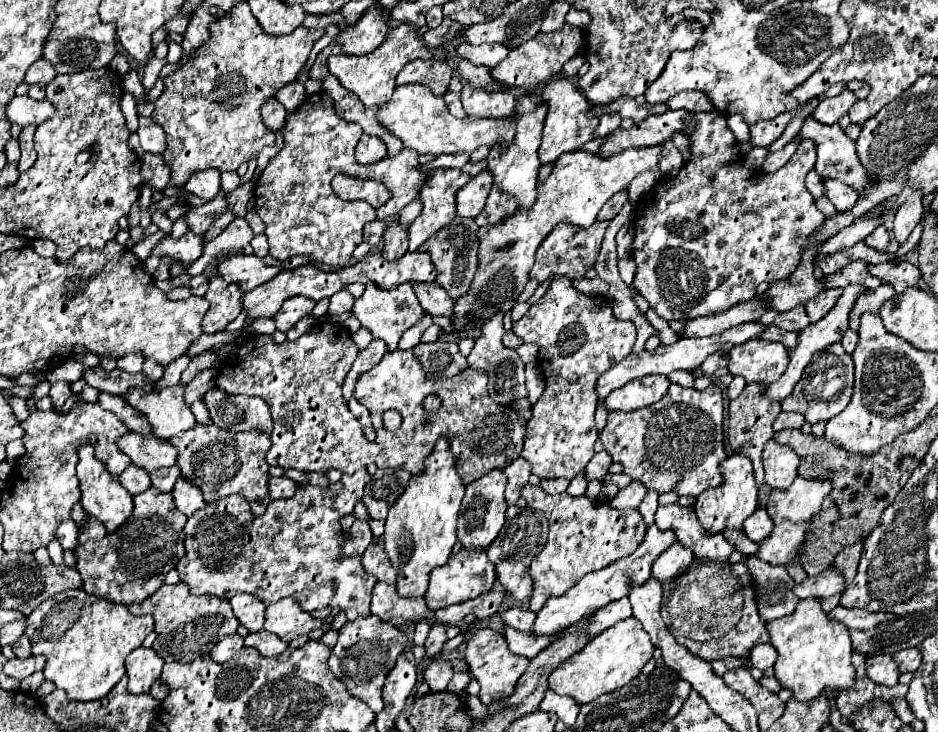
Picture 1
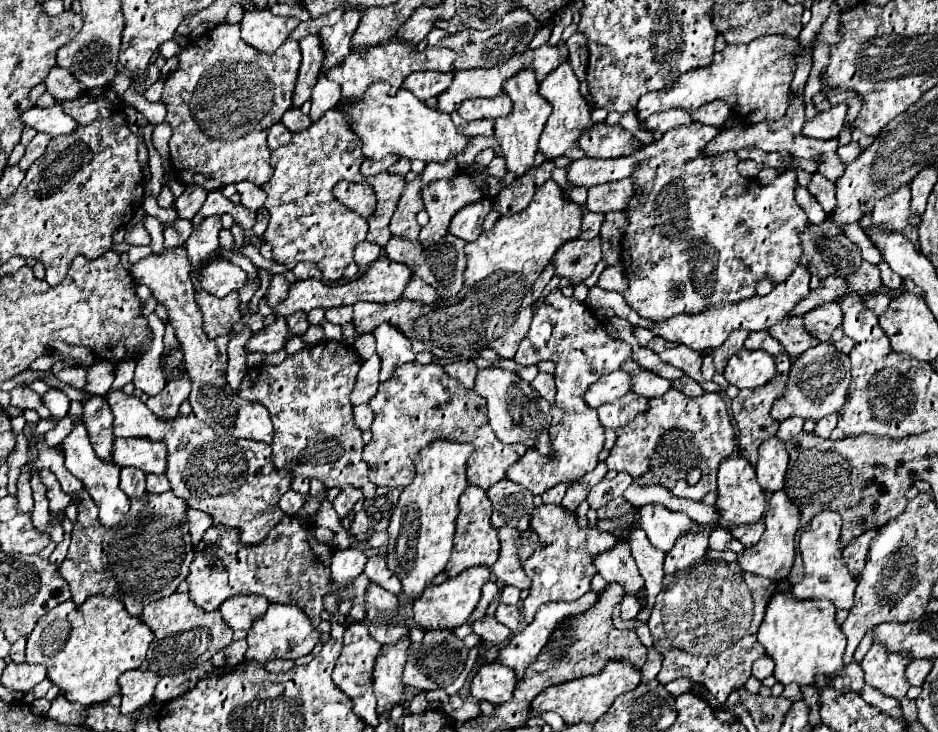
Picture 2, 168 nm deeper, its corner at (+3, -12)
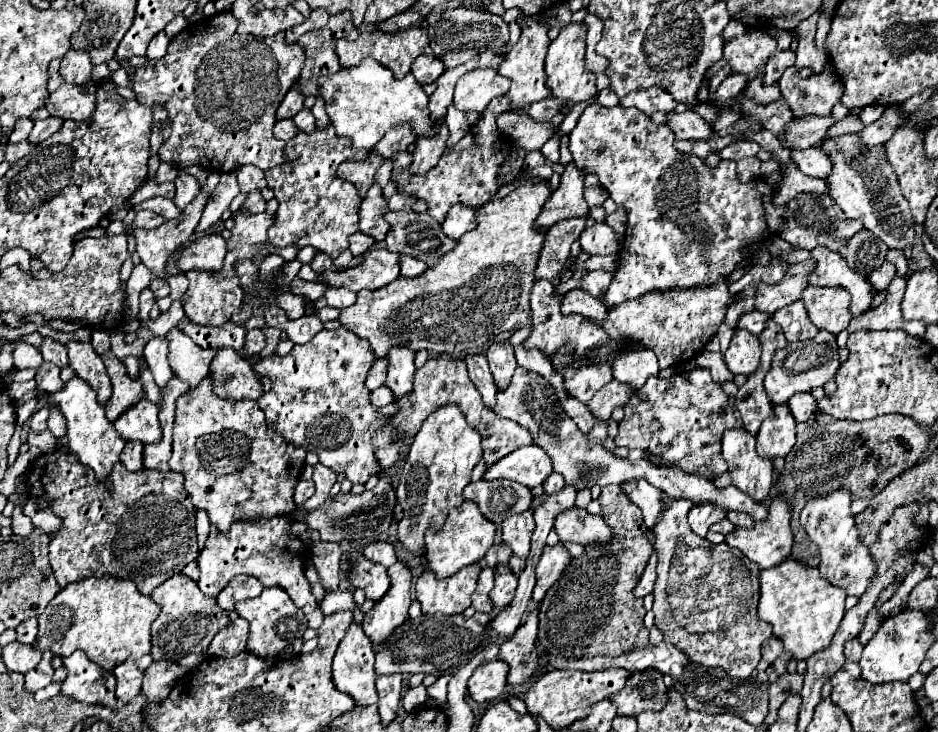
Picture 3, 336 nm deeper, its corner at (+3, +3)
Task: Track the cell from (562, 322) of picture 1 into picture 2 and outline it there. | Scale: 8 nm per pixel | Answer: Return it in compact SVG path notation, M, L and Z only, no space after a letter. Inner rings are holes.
M552 289L548 297L540 303L534 313L528 335L520 341L518 353L514 357L520 365L538 365L544 359L554 361L556 365L556 403L552 405L552 445L554 457L542 457L536 449L528 449L526 455L506 471L506 479L522 485L534 495L542 495L558 483L572 483L582 479L598 465L598 453L604 449L604 427L598 421L596 409L584 403L586 389L598 381L602 375L620 369L620 365L632 355L628 343L612 339L602 319L594 311L572 297L564 297L560 289Z

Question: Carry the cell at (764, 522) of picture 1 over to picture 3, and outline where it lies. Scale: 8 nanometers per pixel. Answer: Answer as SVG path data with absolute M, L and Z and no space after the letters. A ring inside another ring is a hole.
M728 512L728 516L726 516L734 526L738 526L738 528L754 528L754 524L756 524L756 520L750 516L750 514L746 514L746 512Z

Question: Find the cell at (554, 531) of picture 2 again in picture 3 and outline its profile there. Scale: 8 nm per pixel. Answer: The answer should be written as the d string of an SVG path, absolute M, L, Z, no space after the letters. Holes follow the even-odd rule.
M558 542L556 546L544 546L536 566L536 586L534 586L532 600L540 602L542 596L546 596L546 592L562 578L570 562L572 562L572 556L562 542Z

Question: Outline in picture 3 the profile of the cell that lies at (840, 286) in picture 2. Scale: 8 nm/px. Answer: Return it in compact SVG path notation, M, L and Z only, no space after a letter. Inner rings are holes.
M808 260L806 264L792 264L778 284L772 286L762 284L756 292L756 310L774 314L776 310L800 300L802 292L810 286L808 278L812 270L814 270L812 260Z

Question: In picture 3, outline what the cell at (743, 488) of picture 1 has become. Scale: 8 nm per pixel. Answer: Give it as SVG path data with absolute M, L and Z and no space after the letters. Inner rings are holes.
M732 428L722 438L722 456L728 464L732 484L752 500L762 502L772 486L772 462L762 460L754 444L754 436L744 428Z

